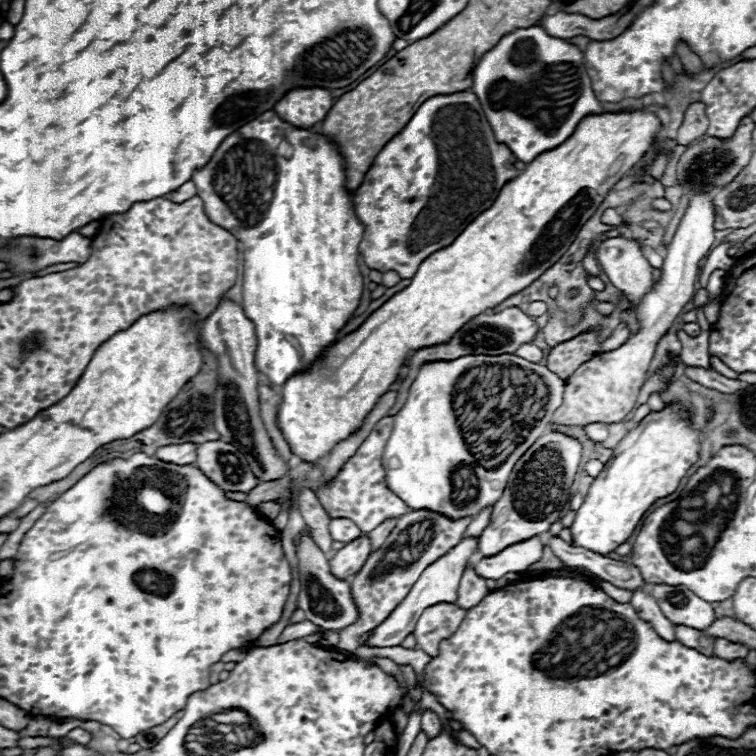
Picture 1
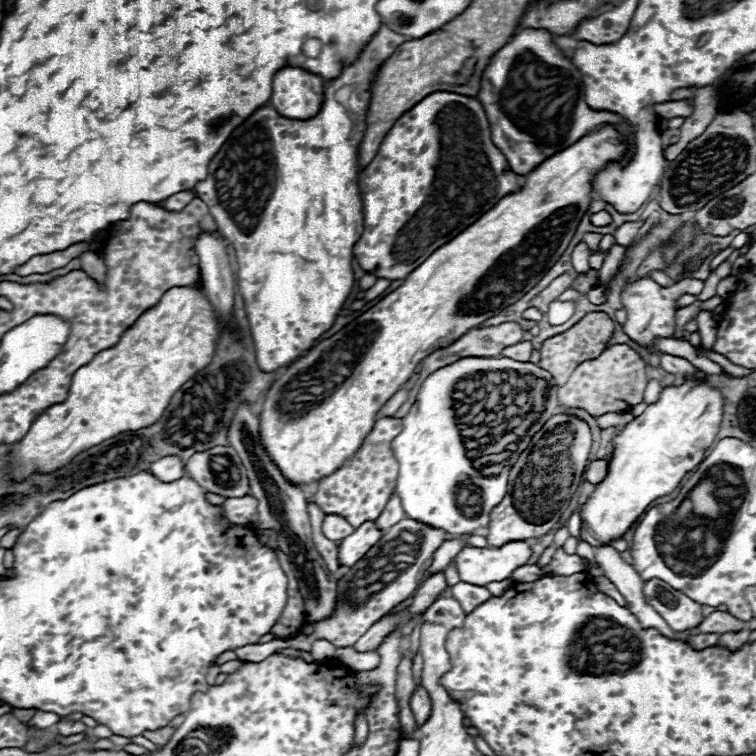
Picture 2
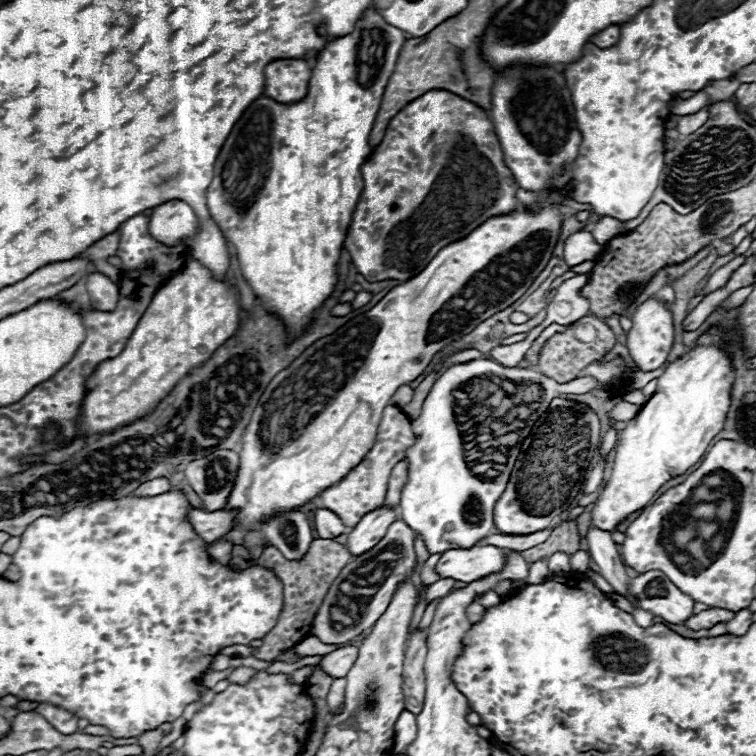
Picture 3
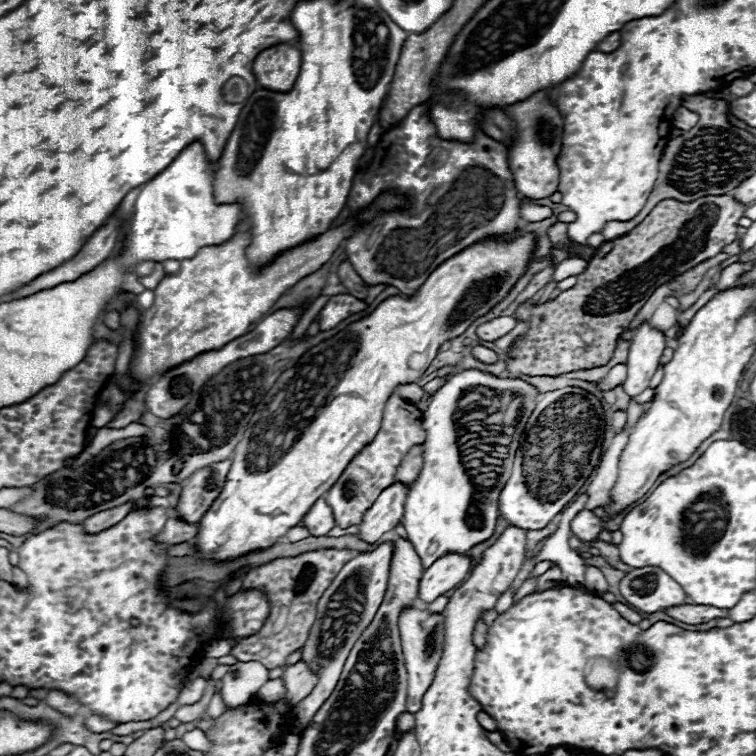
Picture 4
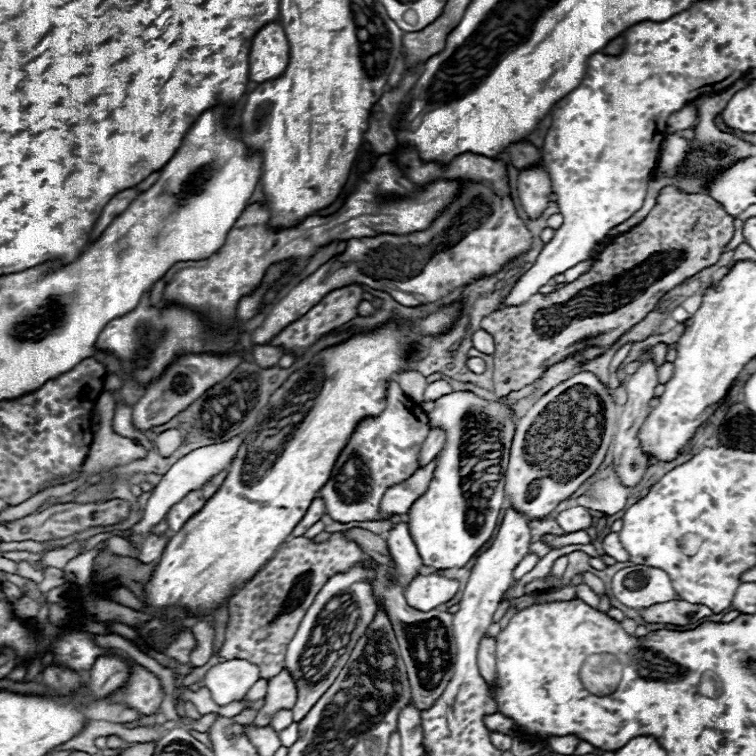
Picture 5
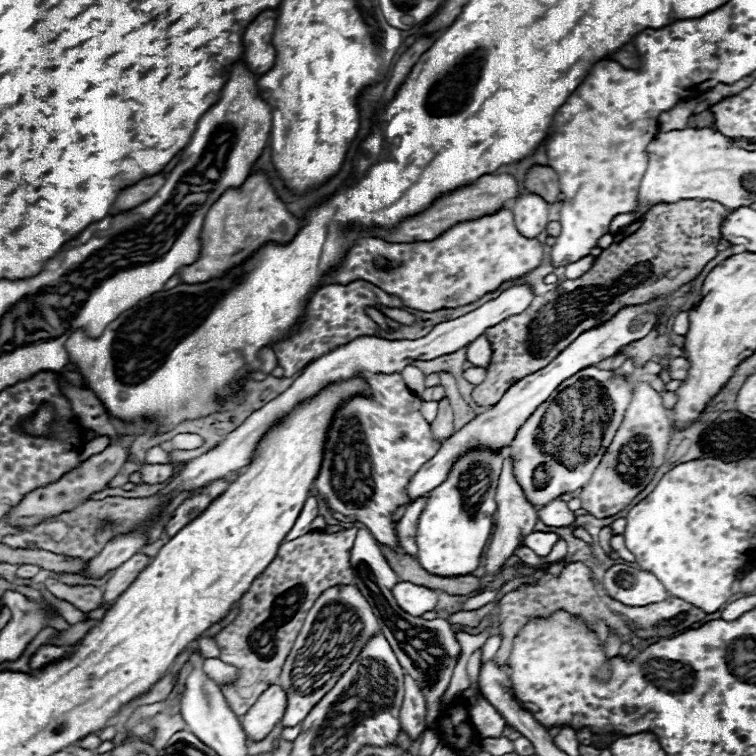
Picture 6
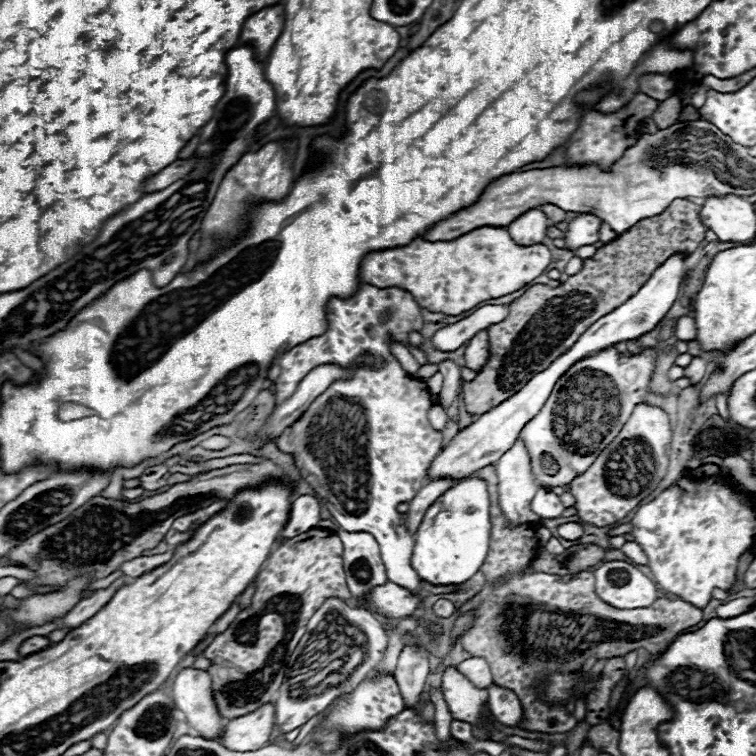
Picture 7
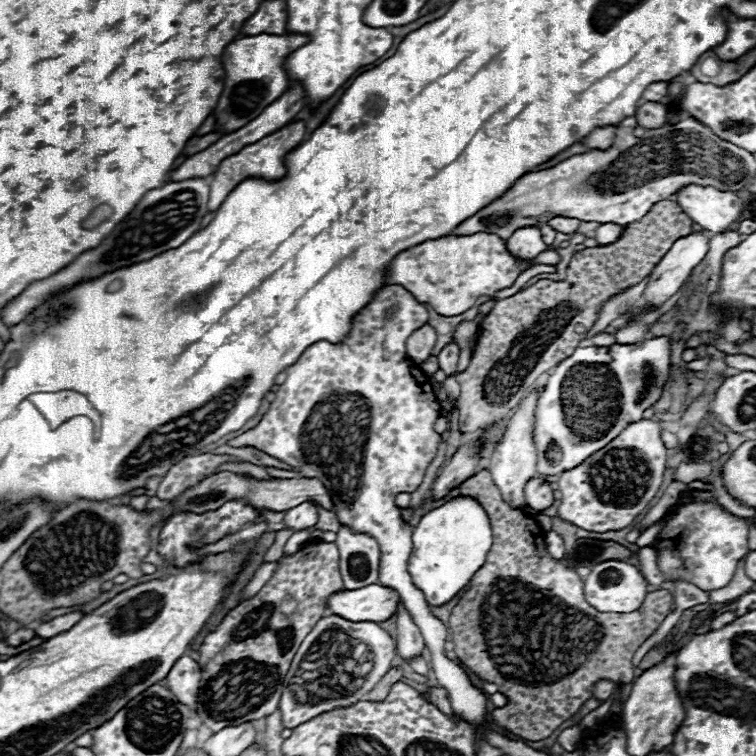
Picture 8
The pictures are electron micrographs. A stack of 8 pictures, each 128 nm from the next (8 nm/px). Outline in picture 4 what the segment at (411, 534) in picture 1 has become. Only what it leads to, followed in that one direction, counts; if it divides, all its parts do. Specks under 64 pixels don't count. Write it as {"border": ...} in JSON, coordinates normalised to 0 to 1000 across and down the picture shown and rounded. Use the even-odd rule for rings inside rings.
{"border":[[[505,717],[497,728],[466,738],[460,746],[455,746],[455,751],[447,757],[442,770],[426,786],[418,807],[418,823],[410,833],[405,852],[399,854],[399,865],[402,865],[399,873],[407,873],[413,884],[423,889],[423,902],[410,915],[410,921],[405,921],[402,926],[397,926],[397,931],[389,934],[392,963],[397,966],[405,963],[413,955],[415,944],[429,931],[429,926],[434,926],[434,921],[442,915],[466,854],[497,815],[497,807],[503,804],[511,786],[519,733],[521,733],[521,717]]]}

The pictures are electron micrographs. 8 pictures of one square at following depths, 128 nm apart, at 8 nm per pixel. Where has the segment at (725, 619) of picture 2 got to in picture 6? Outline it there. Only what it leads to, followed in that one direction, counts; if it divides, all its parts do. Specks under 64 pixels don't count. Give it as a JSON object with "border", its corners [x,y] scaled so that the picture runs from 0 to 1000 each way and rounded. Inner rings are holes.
{"border":[[[757,743],[751,749],[749,762],[741,765],[714,765],[709,772],[696,772],[688,775],[677,783],[672,783],[661,799],[659,799],[661,810],[659,810],[659,833],[667,839],[667,849],[661,854],[661,860],[653,868],[653,876],[659,881],[667,881],[672,876],[675,868],[675,857],[677,857],[677,847],[683,841],[683,836],[706,815],[728,815],[735,807],[746,804],[754,812],[767,812],[772,820],[778,820],[783,828],[788,828],[791,820],[799,820],[807,831],[815,831],[823,841],[825,849],[833,847],[833,839],[839,836],[841,841],[847,841],[849,847],[857,844],[886,844],[894,841],[899,836],[907,836],[910,831],[915,831],[915,825],[926,823],[934,810],[899,794],[899,791],[881,791],[878,796],[868,796],[868,799],[857,799],[857,802],[825,802],[817,794],[810,794],[799,780],[796,772],[786,765],[786,759],[780,757],[780,751],[770,743]]]}

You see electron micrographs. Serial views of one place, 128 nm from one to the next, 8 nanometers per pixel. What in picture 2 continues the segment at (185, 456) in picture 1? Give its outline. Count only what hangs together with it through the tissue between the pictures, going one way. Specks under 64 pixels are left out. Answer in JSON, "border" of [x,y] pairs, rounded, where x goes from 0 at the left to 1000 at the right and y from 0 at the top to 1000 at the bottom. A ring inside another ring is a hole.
{"border":[[[214,603],[209,606],[206,611],[198,614],[198,622],[204,630],[209,630],[212,635],[217,638],[228,638],[228,635],[235,635],[246,627],[243,622],[243,614],[235,603]]]}

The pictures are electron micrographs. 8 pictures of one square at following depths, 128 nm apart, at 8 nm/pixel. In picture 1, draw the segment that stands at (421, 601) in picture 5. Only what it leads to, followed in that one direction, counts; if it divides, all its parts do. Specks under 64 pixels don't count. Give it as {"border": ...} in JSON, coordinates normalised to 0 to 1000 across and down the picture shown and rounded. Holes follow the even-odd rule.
{"border":[[[704,709],[704,714],[690,714],[688,720],[677,720],[667,725],[667,730],[659,730],[656,735],[638,738],[627,751],[630,759],[659,767],[672,757],[693,757],[701,746],[717,738],[717,728],[720,717],[714,714],[714,709]]]}

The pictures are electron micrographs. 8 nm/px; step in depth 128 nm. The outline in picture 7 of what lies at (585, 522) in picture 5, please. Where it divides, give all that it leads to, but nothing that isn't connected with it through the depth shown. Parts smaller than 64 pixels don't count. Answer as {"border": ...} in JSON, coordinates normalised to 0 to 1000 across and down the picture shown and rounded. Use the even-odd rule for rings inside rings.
{"border":[[[712,648],[704,661],[704,677],[709,677],[717,688],[738,685],[746,677],[741,659],[728,648]]]}

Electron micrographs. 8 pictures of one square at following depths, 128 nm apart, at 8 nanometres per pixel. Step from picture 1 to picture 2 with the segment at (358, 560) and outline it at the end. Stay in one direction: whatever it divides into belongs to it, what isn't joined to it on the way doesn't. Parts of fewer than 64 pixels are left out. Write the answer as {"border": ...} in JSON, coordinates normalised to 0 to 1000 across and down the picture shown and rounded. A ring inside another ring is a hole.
{"border":[[[481,690],[476,698],[471,698],[463,709],[458,709],[450,720],[450,746],[466,749],[471,741],[476,741],[500,714],[505,712],[505,704],[497,698],[495,690]]]}

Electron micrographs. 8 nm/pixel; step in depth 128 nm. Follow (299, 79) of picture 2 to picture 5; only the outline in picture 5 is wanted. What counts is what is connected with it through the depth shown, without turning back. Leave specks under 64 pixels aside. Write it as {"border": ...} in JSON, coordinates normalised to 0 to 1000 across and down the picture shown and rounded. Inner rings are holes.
{"border":[[[370,29],[349,34],[333,56],[331,66],[331,106],[352,108],[370,103],[381,87],[384,63]]]}

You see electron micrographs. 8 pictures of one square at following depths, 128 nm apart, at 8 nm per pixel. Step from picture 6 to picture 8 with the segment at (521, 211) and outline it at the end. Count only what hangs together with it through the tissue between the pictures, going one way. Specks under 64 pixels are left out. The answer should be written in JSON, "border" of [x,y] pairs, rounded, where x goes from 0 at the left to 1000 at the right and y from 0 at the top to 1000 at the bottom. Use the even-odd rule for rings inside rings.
{"border":[[[685,302],[672,315],[672,331],[685,341],[709,341],[725,325],[717,317],[714,302]]]}

